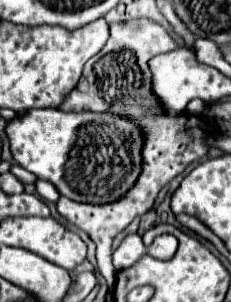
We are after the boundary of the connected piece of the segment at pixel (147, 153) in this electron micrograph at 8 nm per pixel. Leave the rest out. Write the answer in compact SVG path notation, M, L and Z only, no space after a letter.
M139 18L133 22L115 22L109 26L111 36L103 50L99 50L83 68L83 76L75 90L59 106L65 112L113 112L113 114L127 114L145 130L145 148L143 148L143 172L137 184L115 204L109 206L95 206L95 204L79 204L69 198L57 200L57 210L77 228L85 230L91 240L97 244L97 262L99 272L107 280L107 286L115 286L115 268L111 264L111 242L113 238L137 216L149 212L155 204L159 190L171 182L177 174L181 174L191 162L203 158L209 150L205 138L211 136L215 130L201 120L199 116L181 114L181 116L167 116L155 96L151 94L151 72L147 62L163 52L177 48L173 38L165 32L161 24L153 24L147 18Z

